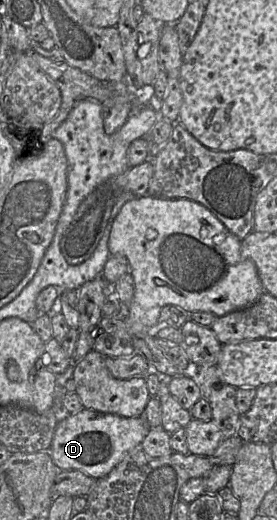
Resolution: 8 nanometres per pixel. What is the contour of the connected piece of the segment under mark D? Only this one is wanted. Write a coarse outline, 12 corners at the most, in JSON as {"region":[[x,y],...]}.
{"region":[[83,409],[61,418],[49,453],[106,476],[150,431],[145,419]]}

